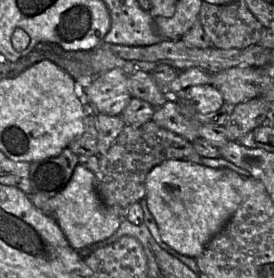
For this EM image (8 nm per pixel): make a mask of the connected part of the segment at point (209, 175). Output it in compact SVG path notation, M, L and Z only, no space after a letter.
M167 160L154 167L145 179L147 207L162 240L181 255L196 259L208 242L228 223L241 198L221 169L190 161Z

